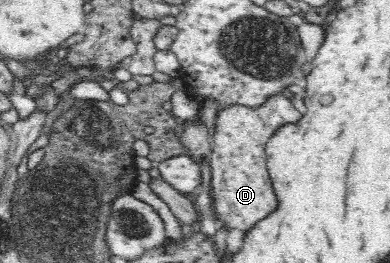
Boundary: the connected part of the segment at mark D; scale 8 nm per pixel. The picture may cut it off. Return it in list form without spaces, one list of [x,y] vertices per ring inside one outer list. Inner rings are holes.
[[[280,94],[270,96],[255,108],[234,104],[218,111],[209,164],[213,205],[219,226],[237,228],[246,233],[276,210],[276,193],[267,171],[266,144],[281,125],[300,120],[302,111],[298,104]]]

